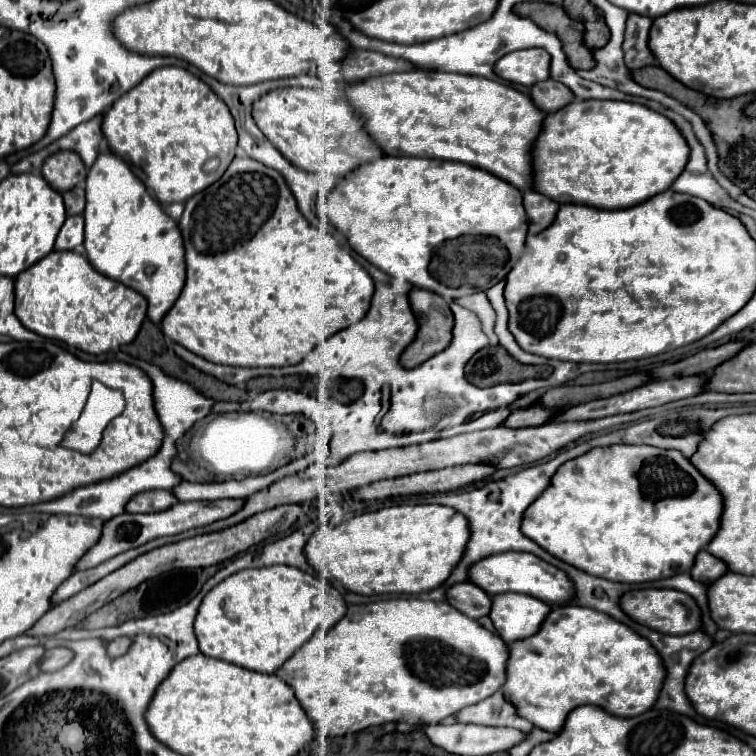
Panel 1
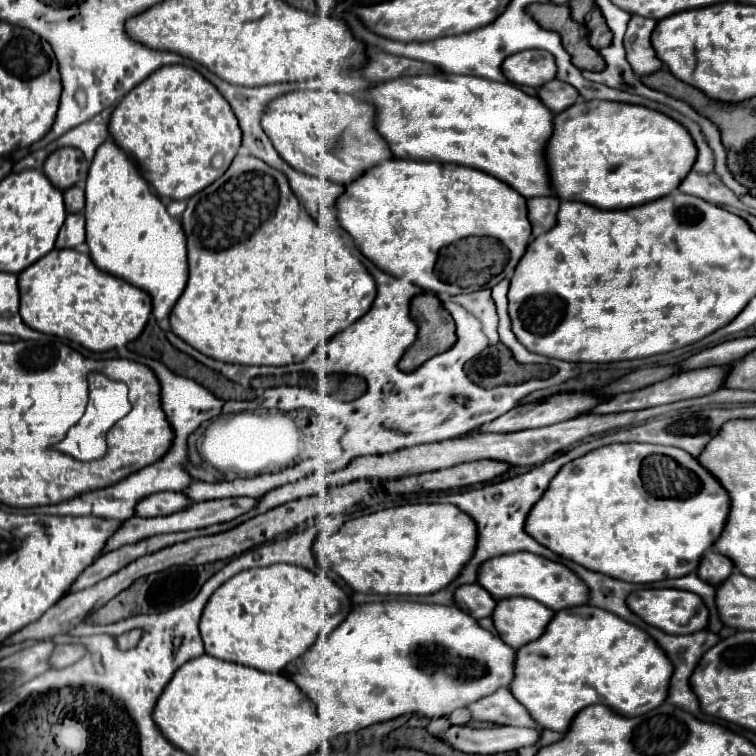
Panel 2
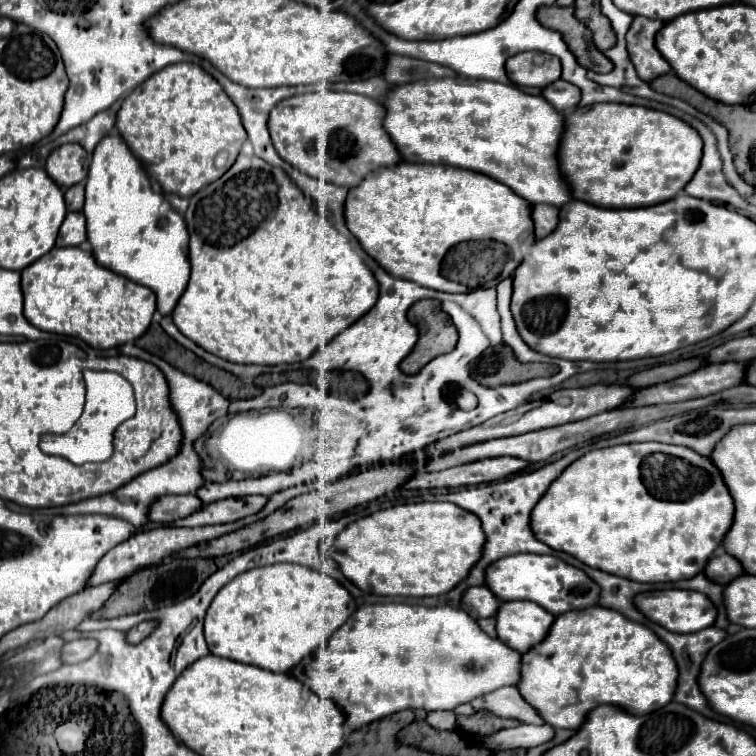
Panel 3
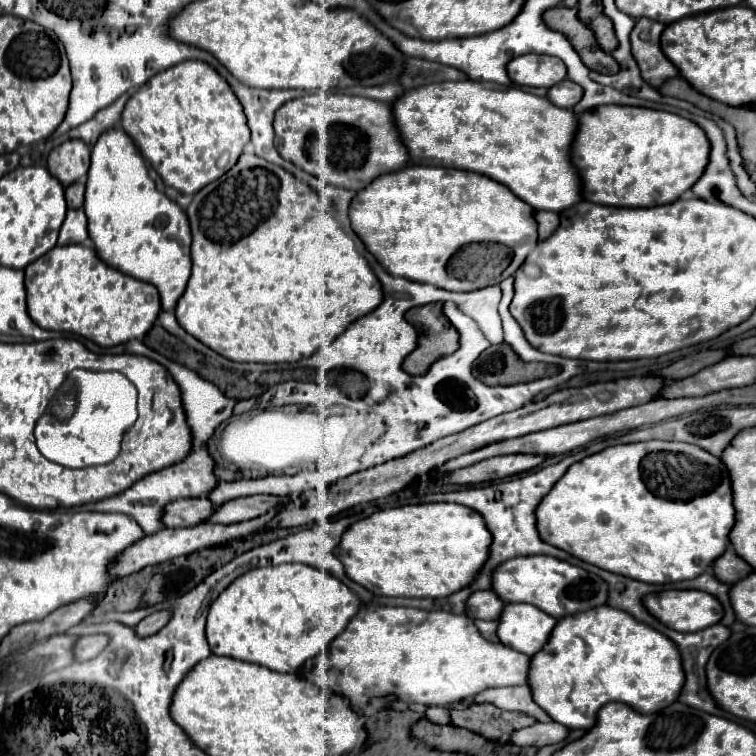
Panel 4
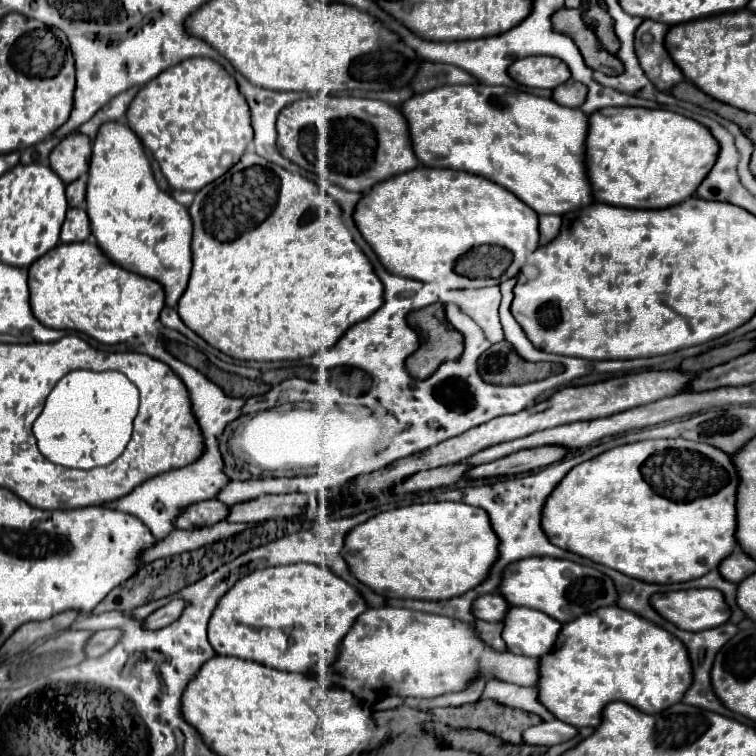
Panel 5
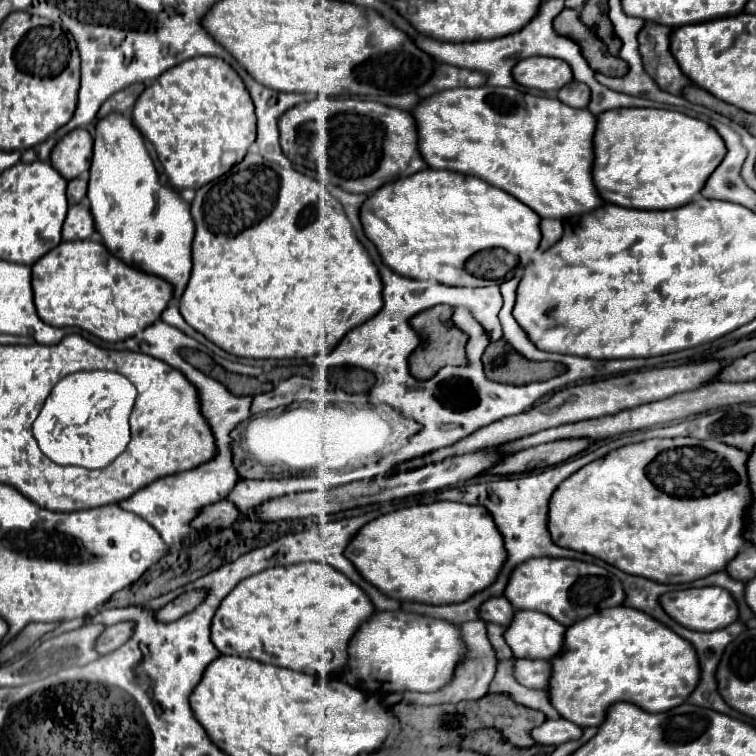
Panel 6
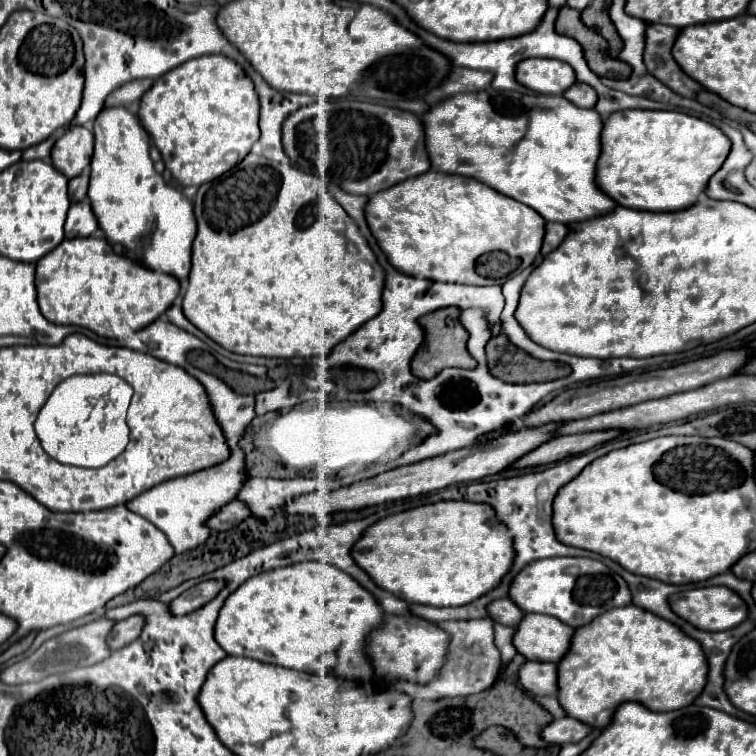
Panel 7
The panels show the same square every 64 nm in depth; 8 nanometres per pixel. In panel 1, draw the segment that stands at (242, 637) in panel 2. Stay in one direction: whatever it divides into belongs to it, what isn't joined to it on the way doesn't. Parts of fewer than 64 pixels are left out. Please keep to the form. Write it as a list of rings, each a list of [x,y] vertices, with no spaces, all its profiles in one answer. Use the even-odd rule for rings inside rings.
[[[292,566],[252,568],[232,574],[204,596],[194,632],[202,654],[248,670],[274,674],[316,630],[332,628],[346,610],[342,592],[320,576]]]

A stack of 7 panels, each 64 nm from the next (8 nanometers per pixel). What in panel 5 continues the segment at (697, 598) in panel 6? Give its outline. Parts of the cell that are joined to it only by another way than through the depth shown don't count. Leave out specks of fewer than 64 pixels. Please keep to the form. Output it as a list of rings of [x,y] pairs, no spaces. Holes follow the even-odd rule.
[[[690,588],[652,596],[652,606],[678,628],[700,632],[726,624],[732,616],[724,594],[714,588]]]

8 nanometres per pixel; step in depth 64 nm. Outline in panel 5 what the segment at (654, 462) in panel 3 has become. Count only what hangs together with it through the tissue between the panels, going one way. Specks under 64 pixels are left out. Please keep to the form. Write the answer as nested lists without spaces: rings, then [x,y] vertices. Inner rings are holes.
[[[668,438],[668,440],[644,440],[636,444],[624,444],[618,448],[612,448],[588,462],[582,462],[580,466],[574,466],[564,480],[554,488],[554,492],[548,496],[544,504],[544,516],[542,516],[542,528],[548,536],[548,540],[554,546],[560,546],[564,550],[576,552],[584,558],[590,558],[598,564],[604,564],[608,568],[614,568],[622,574],[628,574],[632,578],[654,582],[654,584],[668,584],[668,582],[688,582],[692,578],[700,578],[708,574],[710,570],[716,570],[720,562],[732,554],[736,548],[736,494],[738,494],[740,474],[736,470],[734,458],[728,452],[720,452],[720,448],[712,448],[710,444],[700,444],[684,438]]]

